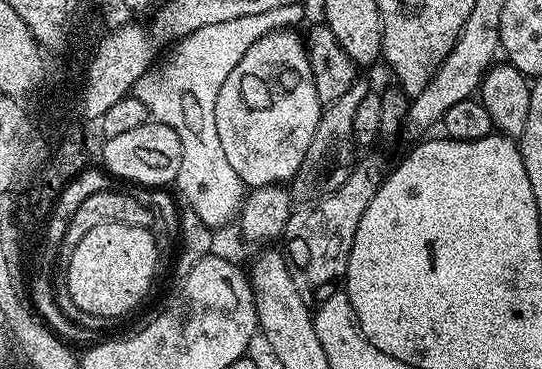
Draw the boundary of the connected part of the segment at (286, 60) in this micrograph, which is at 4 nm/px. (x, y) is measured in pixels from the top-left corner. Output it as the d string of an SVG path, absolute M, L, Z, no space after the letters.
M293 28L273 30L251 44L251 48L247 48L247 56L243 56L243 60L235 64L231 76L227 76L219 92L219 100L215 100L215 128L219 128L219 140L227 155L227 164L235 168L249 188L292 183L319 128L323 104L315 92L309 51L305 49L302 35L297 33Z

